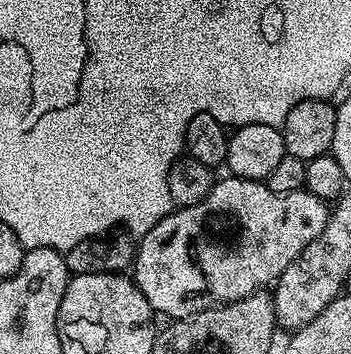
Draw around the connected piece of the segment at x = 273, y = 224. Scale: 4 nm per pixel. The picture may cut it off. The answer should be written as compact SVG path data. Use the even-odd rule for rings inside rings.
M227 176L215 183L211 192L193 206L173 209L163 222L154 224L150 232L139 239L134 254L134 281L155 311L179 315L187 298L209 294L220 304L236 302L275 283L280 274L304 250L309 249L325 233L329 207L307 190L275 194L263 181ZM164 261L176 262L173 270L164 270Z

